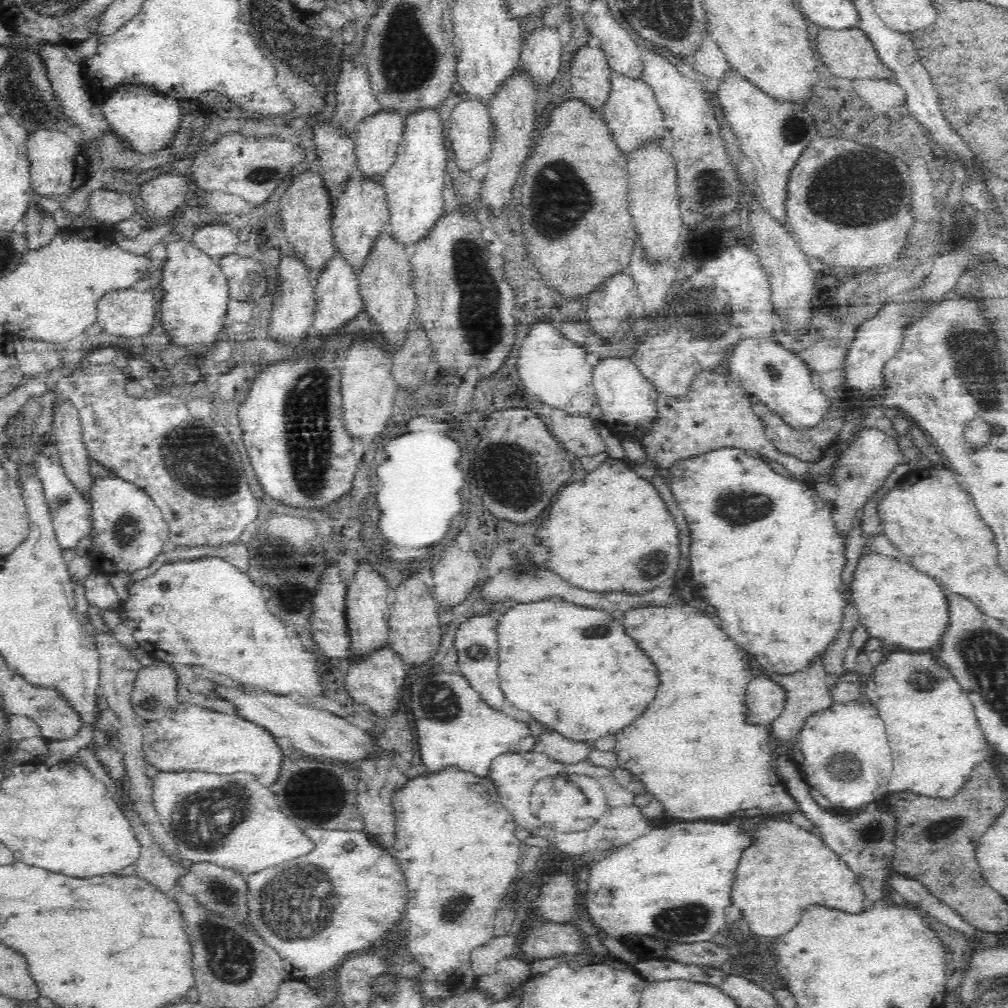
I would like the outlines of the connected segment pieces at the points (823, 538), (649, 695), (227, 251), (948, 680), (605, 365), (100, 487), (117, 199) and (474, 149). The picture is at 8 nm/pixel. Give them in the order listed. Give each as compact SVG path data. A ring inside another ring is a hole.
M719 448L712 452L678 459L678 462L673 464L672 468L668 470L666 482L668 482L668 486L672 490L672 496L678 502L678 506L680 506L686 522L688 522L688 528L692 532L692 544L690 544L689 554L690 570L687 573L690 578L685 578L685 581L688 586L698 588L696 592L704 598L704 602L716 610L716 616L720 620L720 630L724 630L736 644L740 644L742 650L746 650L746 654L750 658L754 658L767 672L776 674L793 673L805 667L820 653L824 654L828 646L838 636L844 609L848 605L848 600L844 596L846 589L841 577L842 569L846 562L844 539L835 530L831 519L833 505L820 498L813 484L784 478L782 474L778 474L776 470L772 469L768 460L748 456L746 450L741 448ZM770 510L776 510L778 514L782 514L782 518L774 518L774 514L768 514Z
M550 598L550 600L542 600L542 602L530 602L530 604L516 604L512 608L508 608L502 618L498 620L498 628L495 632L498 636L498 658L500 658L500 684L499 686L503 690L504 696L512 706L520 708L520 710L526 710L532 714L532 718L542 724L546 730L552 730L552 732L558 732L562 734L564 738L568 740L574 740L578 742L590 742L590 740L598 740L602 736L608 736L608 734L616 734L618 730L622 730L624 726L628 726L632 720L636 720L644 708L650 704L650 700L654 698L654 688L658 686L658 678L654 676L654 666L642 656L642 652L638 652L634 640L630 640L624 632L622 632L622 626L616 624L606 612L602 610L590 610L590 608L582 608L576 606L576 604L570 604L570 602L562 602L560 598ZM592 628L606 628L606 632L602 632L600 636L592 636L588 634L588 630Z
M220 221L216 224L202 224L195 230L192 242L195 248L219 264L219 260L225 256L242 251L237 246L239 239L231 224L225 225Z
M893 652L884 658L884 662L875 665L873 673L861 680L862 694L874 702L880 710L882 720L888 728L888 740L894 756L894 774L890 780L890 792L908 790L920 795L945 800L954 796L970 776L974 764L986 760L989 745L978 728L974 708L970 708L968 696L962 692L956 678L940 666L938 660L930 658L932 654Z
M608 357L600 359L598 364L593 368L593 385L596 389L596 396L599 400L602 416L600 418L602 424L609 428L619 437L632 436L632 442L640 444L642 442L642 434L645 428L654 426L656 418L659 417L658 409L658 391L654 387L654 383L648 380L642 371L637 367L634 360L626 357Z
M98 478L90 488L93 502L91 547L88 557L94 570L105 574L136 572L150 568L163 552L169 526L163 512L148 493L123 478Z
M107 189L96 190L88 200L94 219L109 223L119 223L136 216L136 202L128 191L124 193Z
M468 98L453 108L449 137L456 164L462 172L472 170L489 157L493 139L492 127L487 105Z

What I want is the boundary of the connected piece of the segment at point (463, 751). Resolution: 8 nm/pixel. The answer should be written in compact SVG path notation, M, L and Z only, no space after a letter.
M432 674L432 678L424 678L412 687L410 700L421 758L429 774L452 766L485 778L495 758L536 748L537 732L532 732L526 724L510 720L504 712L491 710L460 674Z

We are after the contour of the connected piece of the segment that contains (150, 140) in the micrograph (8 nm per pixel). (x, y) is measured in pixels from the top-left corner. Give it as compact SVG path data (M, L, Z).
M126 84L114 88L100 107L111 130L121 136L134 153L144 155L166 151L174 144L183 118L181 103L172 97L164 98L151 88Z

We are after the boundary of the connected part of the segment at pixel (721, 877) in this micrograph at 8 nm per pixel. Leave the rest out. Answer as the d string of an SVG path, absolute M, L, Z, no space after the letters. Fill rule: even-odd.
M666 821L656 825L652 832L631 840L630 844L616 848L612 856L590 868L584 906L592 924L618 940L628 934L650 934L683 943L710 940L724 926L726 908L733 903L730 892L740 856L754 842L753 831L748 834L738 822Z

